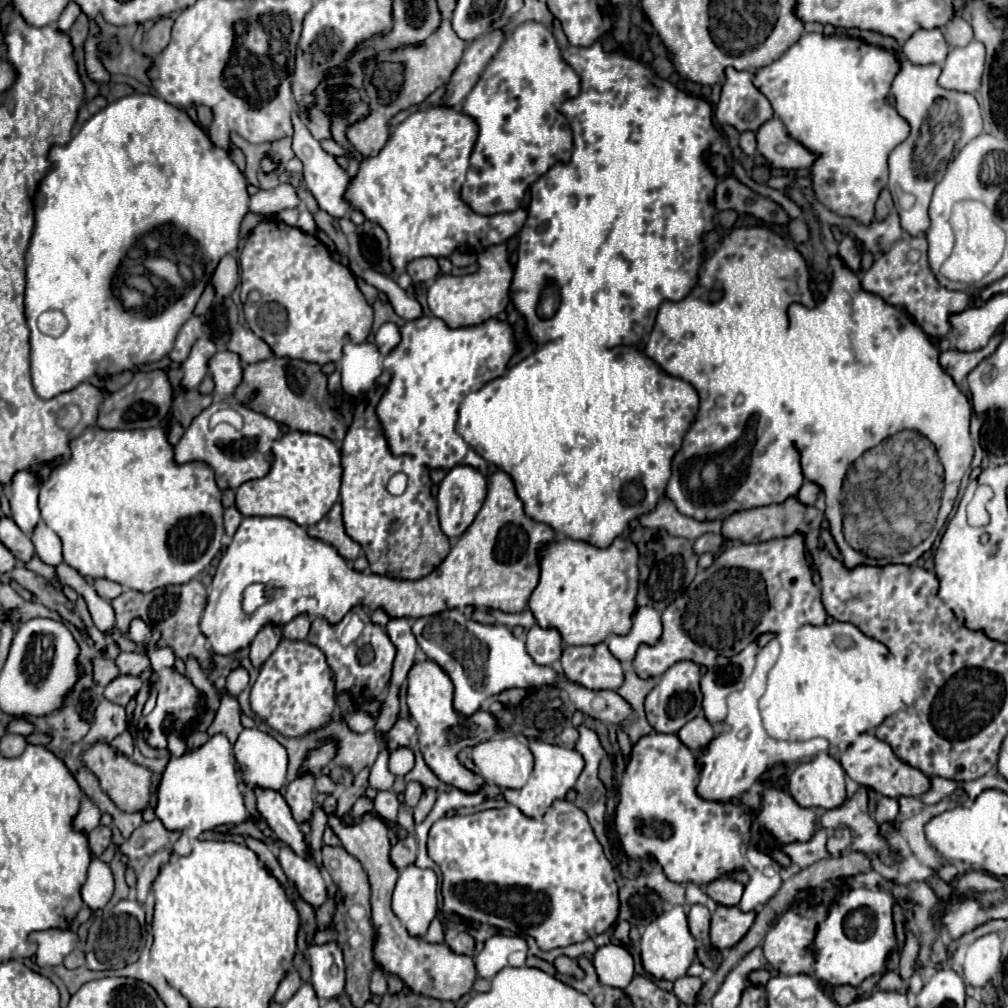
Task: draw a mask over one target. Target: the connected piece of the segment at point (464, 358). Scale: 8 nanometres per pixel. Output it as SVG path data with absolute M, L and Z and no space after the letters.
M422 316L422 318L406 322L400 328L400 334L402 334L402 340L400 340L398 348L392 350L384 358L384 368L392 372L392 380L376 408L378 418L384 426L384 434L388 438L390 450L394 454L418 456L424 460L424 464L428 468L444 466L444 470L450 470L456 464L468 464L468 466L474 466L476 470L480 470L482 474L486 474L488 462L456 434L458 406L462 404L466 394L482 388L488 380L494 380L508 370L508 362L516 354L512 326L498 318L490 318L476 326L448 328L444 324L444 320L440 320L436 316Z

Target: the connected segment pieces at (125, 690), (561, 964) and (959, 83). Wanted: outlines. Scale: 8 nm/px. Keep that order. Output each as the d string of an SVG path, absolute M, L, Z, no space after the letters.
M120 674L104 688L104 698L114 702L114 704L126 706L130 702L130 698L138 694L140 686L142 686L140 678L136 678L136 676L122 676Z
M560 956L560 958L556 958L556 960L554 960L554 966L556 966L558 972L562 972L562 974L570 974L570 976L574 976L574 978L578 978L578 980L584 976L584 970L578 966L578 962L572 960L572 958L568 958L568 956Z
M978 40L962 48L952 48L938 78L938 84L948 90L974 94L980 88L986 60L986 46Z

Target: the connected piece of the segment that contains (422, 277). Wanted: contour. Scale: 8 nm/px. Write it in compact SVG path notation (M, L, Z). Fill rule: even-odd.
M416 258L408 262L406 272L412 276L414 282L430 282L438 276L440 268L438 268L436 258Z

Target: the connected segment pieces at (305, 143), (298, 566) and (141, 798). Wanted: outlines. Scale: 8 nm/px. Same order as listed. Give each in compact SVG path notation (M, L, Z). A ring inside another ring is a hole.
M296 110L292 112L292 124L294 124L294 142L292 142L292 148L294 148L296 156L298 156L298 160L304 164L304 178L306 178L308 190L312 192L312 196L316 198L318 206L324 212L328 212L336 220L344 218L350 212L350 206L344 200L344 192L346 192L346 186L350 182L350 176L338 166L338 162L334 160L334 156L330 156L328 152L322 150L320 142L310 134L306 122L300 118L300 114Z
M502 470L490 476L484 506L454 548L450 548L446 560L426 578L416 582L358 572L350 568L330 544L308 536L302 526L288 518L246 516L218 564L200 626L216 654L232 654L246 648L266 624L284 626L300 614L312 618L324 616L330 624L336 624L356 604L372 610L384 608L392 618L420 618L466 606L522 612L528 606L528 596L540 580L538 552L554 538L556 534L552 528L524 514L512 478ZM256 580L264 580L264 584L280 584L284 592L272 596L268 604L262 604L252 616L248 616L242 610L240 592L244 592L248 584L256 584Z
M100 742L90 746L84 756L82 756L84 764L98 776L104 792L112 798L112 802L124 810L124 812L142 812L148 806L150 800L150 788L152 788L152 772L136 762L132 762L130 758L114 752L108 744Z

